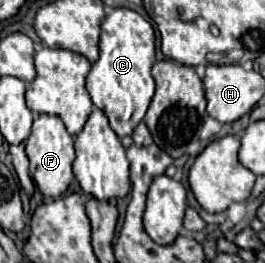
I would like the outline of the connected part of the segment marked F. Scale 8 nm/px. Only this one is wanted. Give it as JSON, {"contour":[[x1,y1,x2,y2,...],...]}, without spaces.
{"contour":[[38,115,32,125,32,133,26,139,26,155,30,159,30,177,36,189,44,197,60,197,72,183,72,161,74,161,74,139,66,131,64,123,54,115]]}

